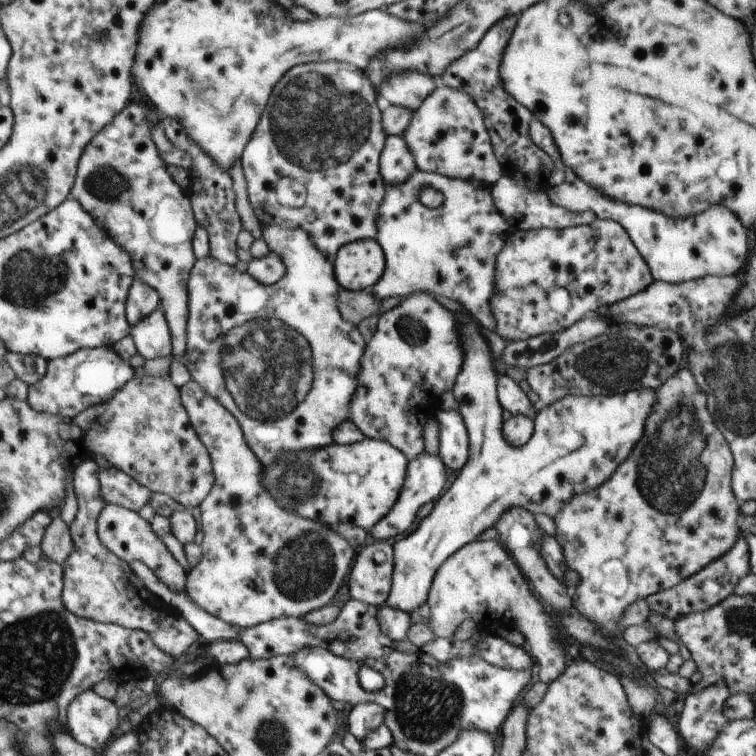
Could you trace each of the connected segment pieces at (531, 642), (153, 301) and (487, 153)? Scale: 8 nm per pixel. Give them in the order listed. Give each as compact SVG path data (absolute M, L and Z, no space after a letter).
M496 540L472 541L439 568L435 580L432 581L431 592L428 593L430 622L428 625L436 637L452 638L458 630L458 624L468 618L474 619L476 606L482 606L488 614L496 614L502 623L510 624L524 638L523 645L529 654L540 664L538 678L549 685L558 680L566 670L566 648L560 644L558 636L560 628L554 628L554 622L546 612L542 612L540 602L532 596L526 580L522 578L516 564L506 554Z
M136 277L131 296L127 302L127 313L132 328L144 318L152 316L162 306L162 297L156 288Z
M437 83L431 96L413 112L402 137L416 158L420 171L438 173L448 178L486 182L493 187L504 175L491 145L484 116L475 100L464 90Z

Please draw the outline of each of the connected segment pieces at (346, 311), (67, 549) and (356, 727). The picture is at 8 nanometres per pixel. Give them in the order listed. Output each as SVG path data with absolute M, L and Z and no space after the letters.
M341 289L339 291L339 311L346 322L358 325L364 318L378 314L381 301L374 296L372 290L349 291Z
M56 518L51 528L47 530L43 548L46 557L61 565L66 564L75 553L76 544L72 528L64 518Z
M365 702L353 706L348 718L349 731L362 743L385 719L386 710L380 704Z

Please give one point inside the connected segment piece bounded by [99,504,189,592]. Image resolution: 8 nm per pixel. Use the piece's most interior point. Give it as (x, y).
(121, 535)

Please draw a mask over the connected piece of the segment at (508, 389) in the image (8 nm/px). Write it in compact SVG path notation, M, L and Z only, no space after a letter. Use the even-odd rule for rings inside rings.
M499 375L497 380L497 392L500 406L503 410L508 410L510 414L534 417L536 408L528 400L528 396L520 390L515 379L506 375Z

